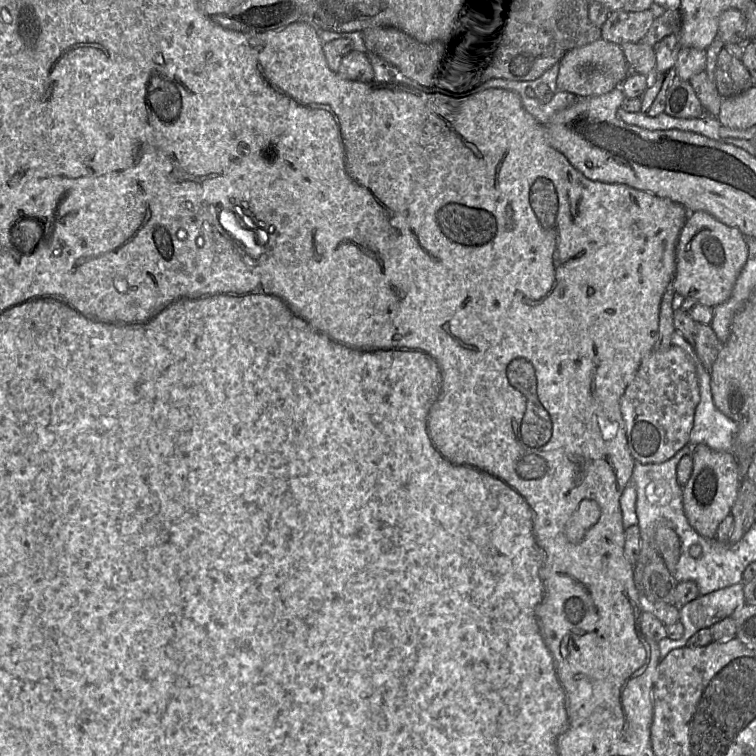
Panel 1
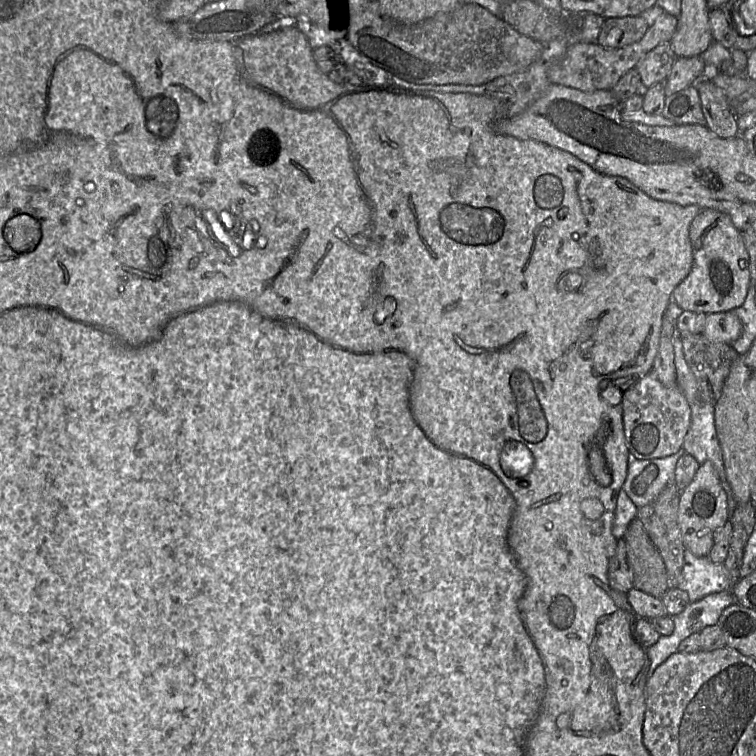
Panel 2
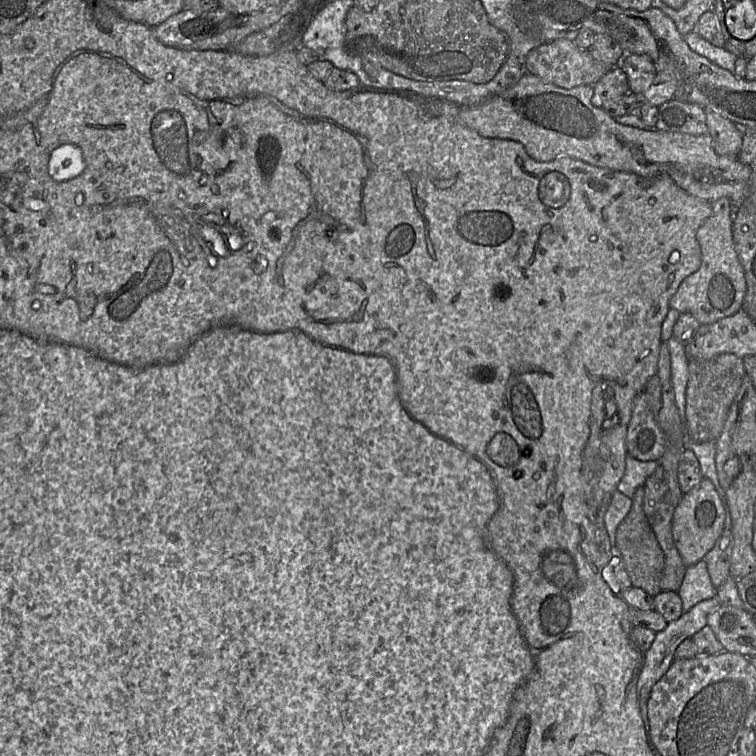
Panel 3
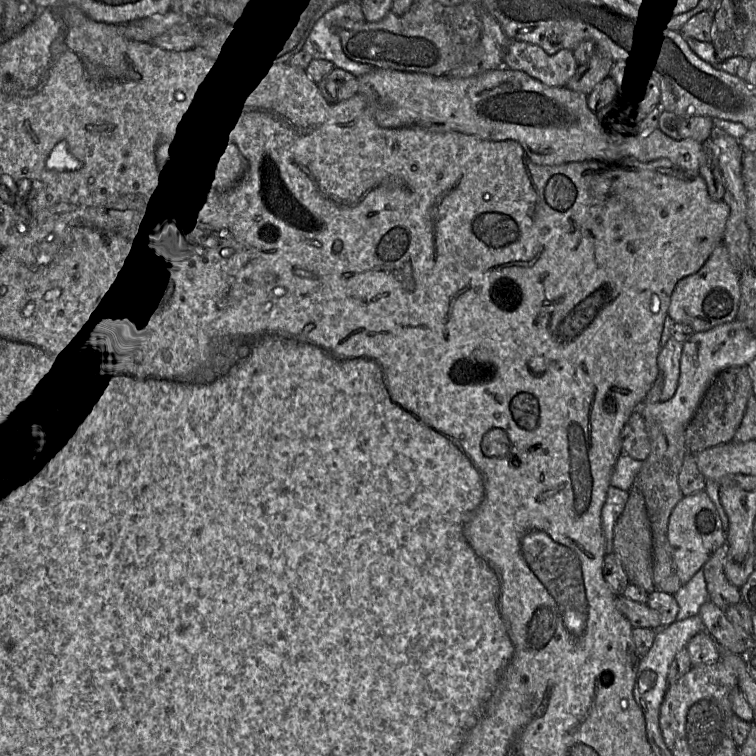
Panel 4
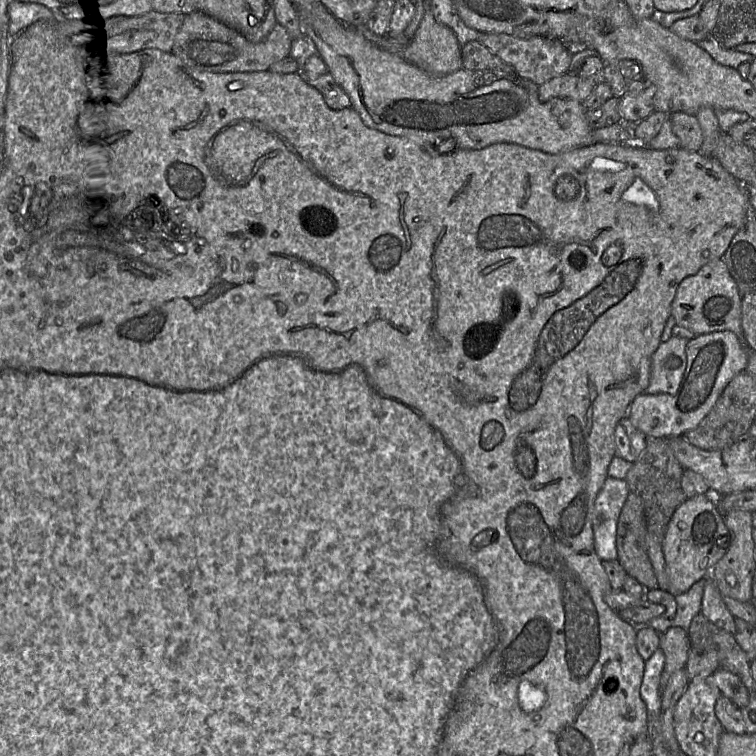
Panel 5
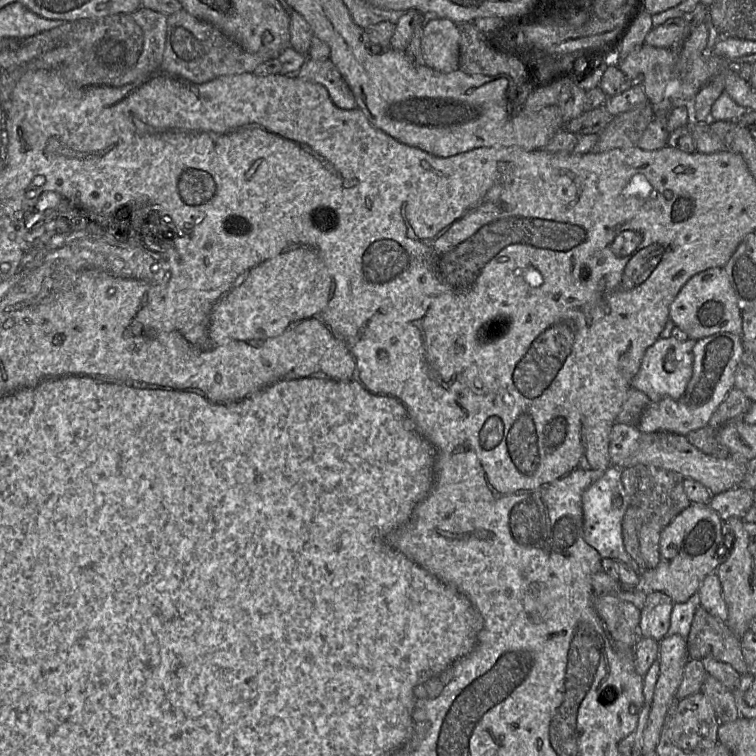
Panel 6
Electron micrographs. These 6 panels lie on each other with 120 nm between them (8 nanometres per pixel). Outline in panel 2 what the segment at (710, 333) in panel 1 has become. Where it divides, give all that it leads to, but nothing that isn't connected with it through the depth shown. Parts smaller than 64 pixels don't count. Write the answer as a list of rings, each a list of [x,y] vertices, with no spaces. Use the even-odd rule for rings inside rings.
[[[680,332],[679,336],[685,359],[696,378],[699,400],[714,405],[740,354],[731,345],[711,342],[703,334]]]

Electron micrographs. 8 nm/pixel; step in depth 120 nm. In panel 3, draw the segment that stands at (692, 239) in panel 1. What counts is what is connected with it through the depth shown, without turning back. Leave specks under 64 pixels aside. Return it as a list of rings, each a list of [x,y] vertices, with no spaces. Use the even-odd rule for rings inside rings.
[[[722,197],[712,203],[711,216],[699,227],[696,238],[702,254],[700,268],[686,277],[670,299],[670,308],[691,314],[701,325],[712,324],[742,309],[747,292],[745,271],[733,239],[734,206]]]

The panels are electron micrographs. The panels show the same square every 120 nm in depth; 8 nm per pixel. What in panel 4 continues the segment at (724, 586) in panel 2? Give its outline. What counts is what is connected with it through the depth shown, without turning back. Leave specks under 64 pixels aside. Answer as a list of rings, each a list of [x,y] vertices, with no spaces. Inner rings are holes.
[[[700,569],[673,595],[679,606],[676,621],[699,615],[700,607],[709,600],[703,569]]]

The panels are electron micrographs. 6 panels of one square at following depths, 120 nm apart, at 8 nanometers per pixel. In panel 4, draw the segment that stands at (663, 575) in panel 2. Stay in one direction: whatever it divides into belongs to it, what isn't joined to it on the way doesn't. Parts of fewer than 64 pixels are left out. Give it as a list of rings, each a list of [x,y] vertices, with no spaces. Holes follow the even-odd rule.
[[[632,487],[624,511],[614,526],[613,553],[619,558],[629,584],[643,588],[648,594],[655,591],[652,580],[652,531],[642,493]]]

